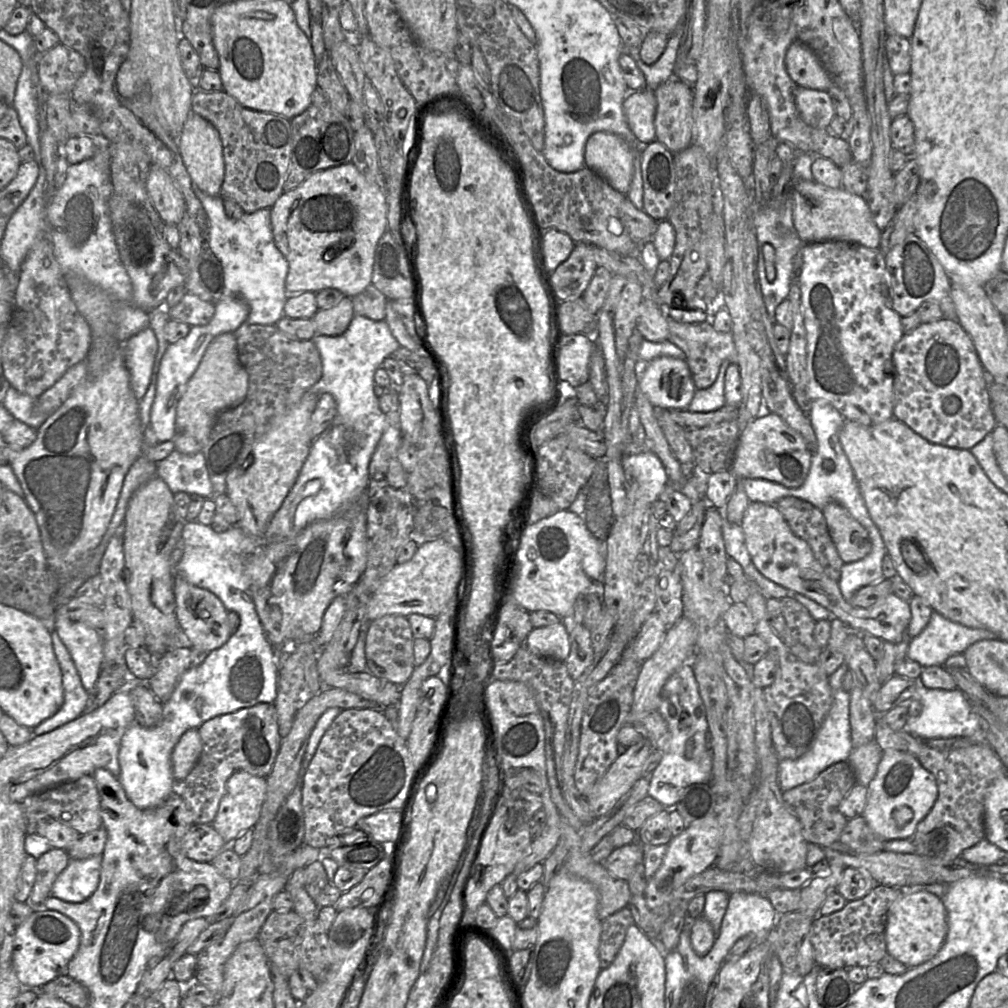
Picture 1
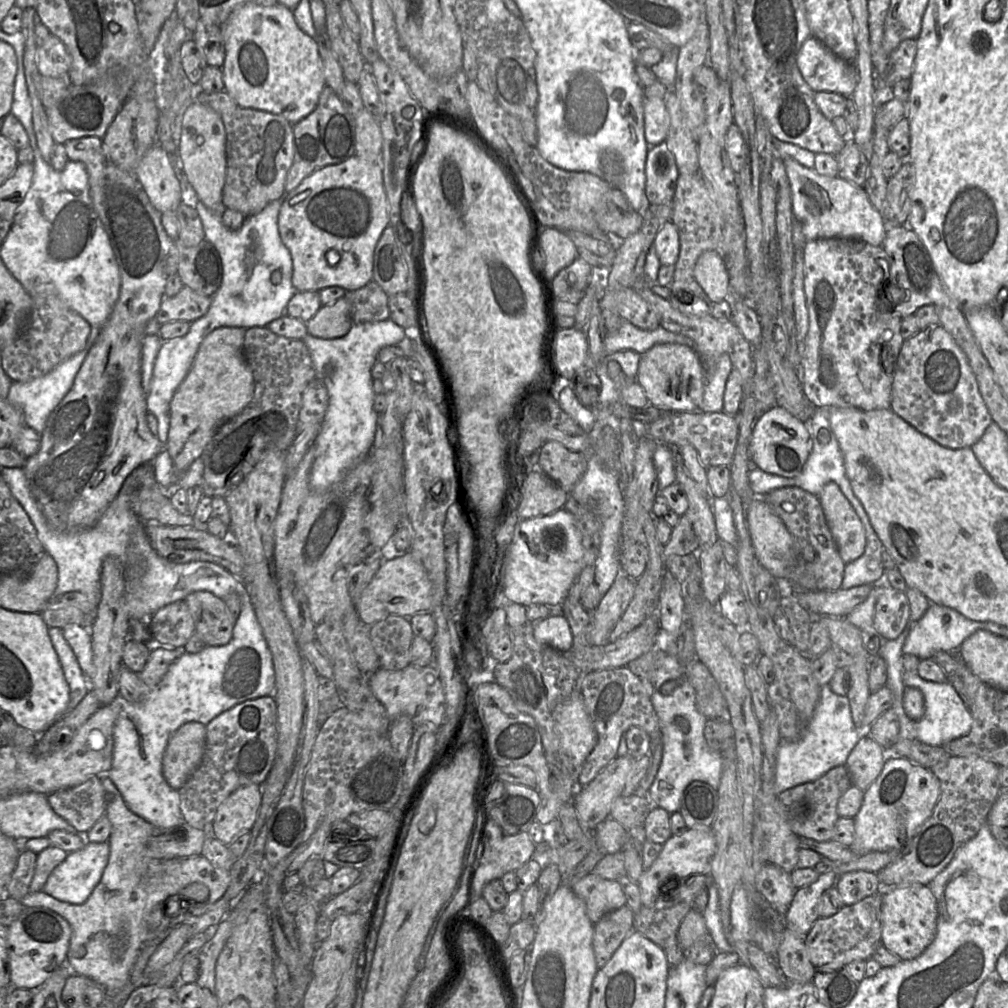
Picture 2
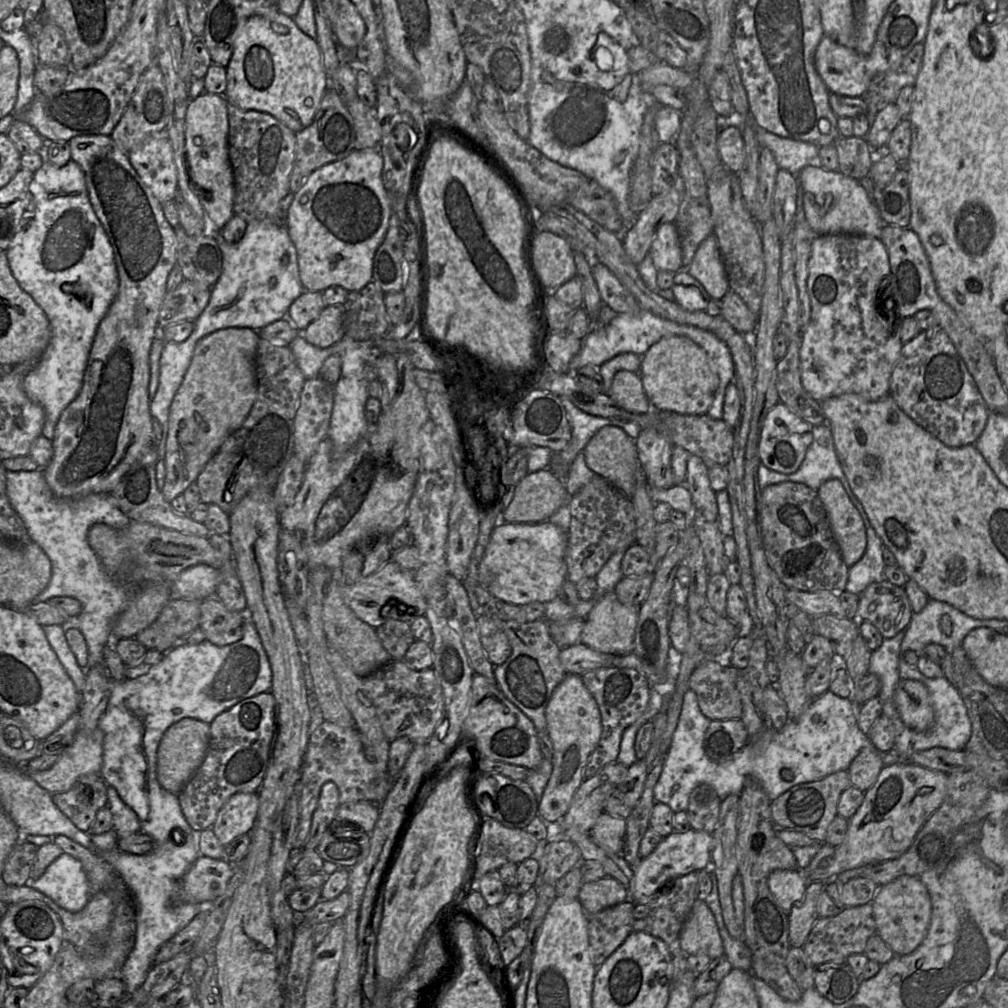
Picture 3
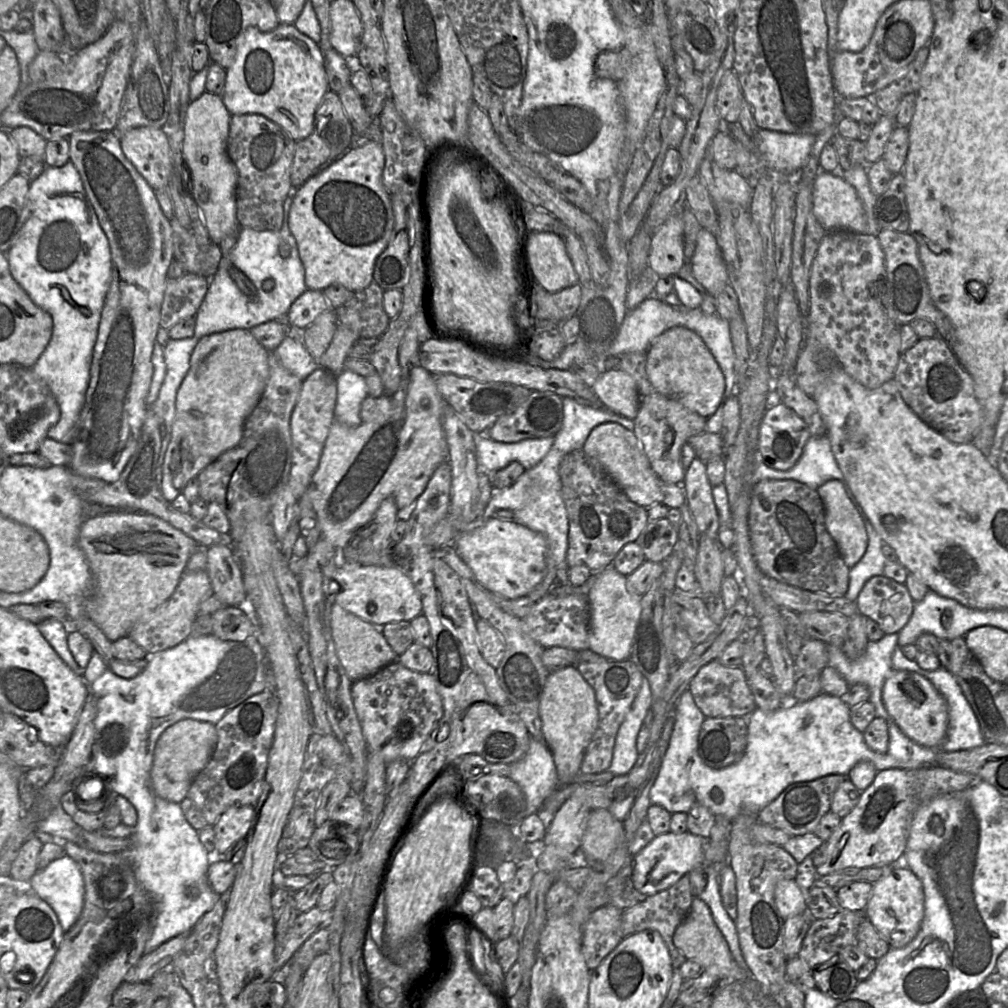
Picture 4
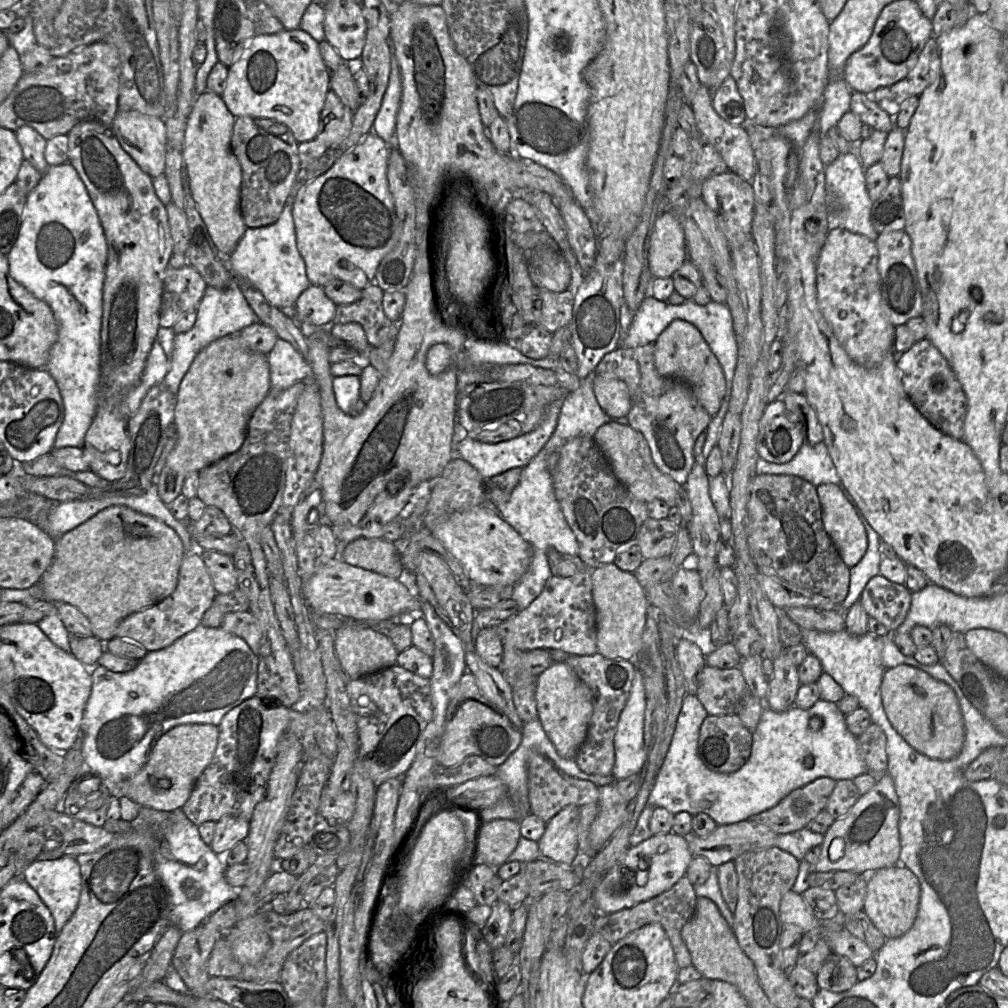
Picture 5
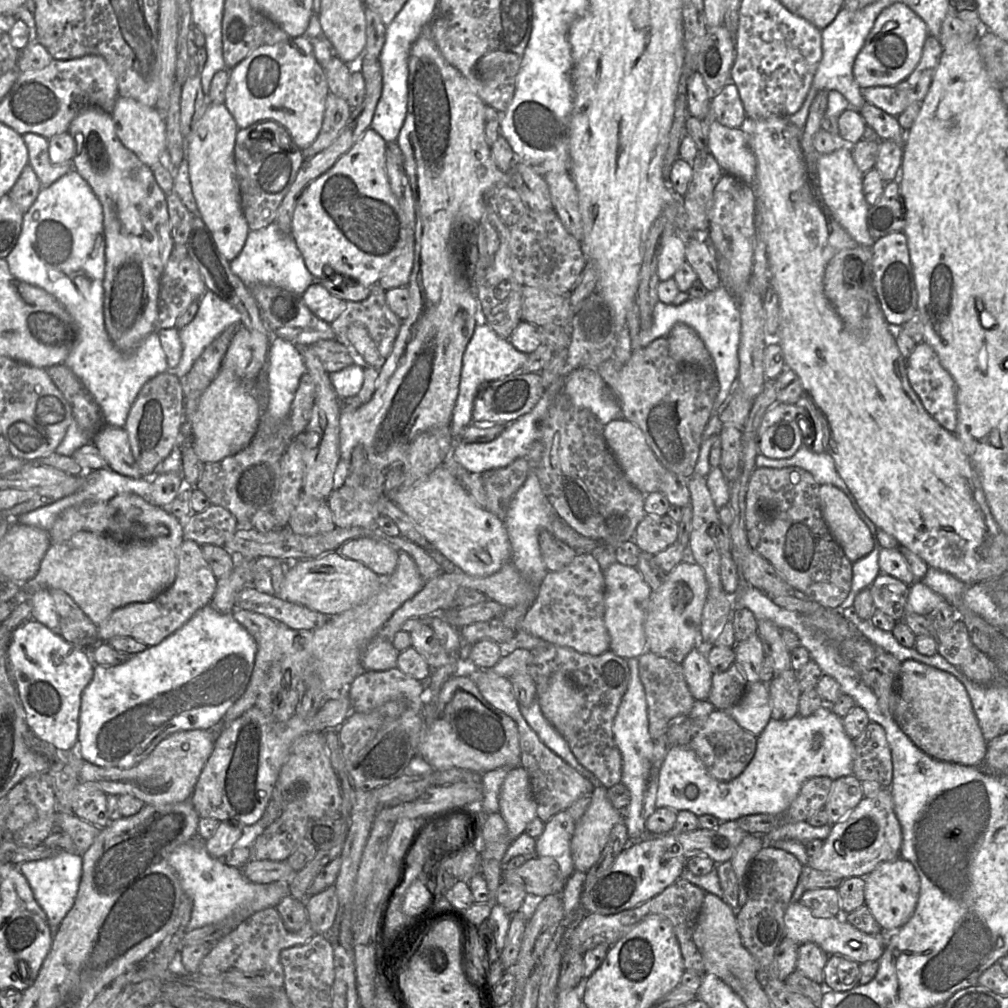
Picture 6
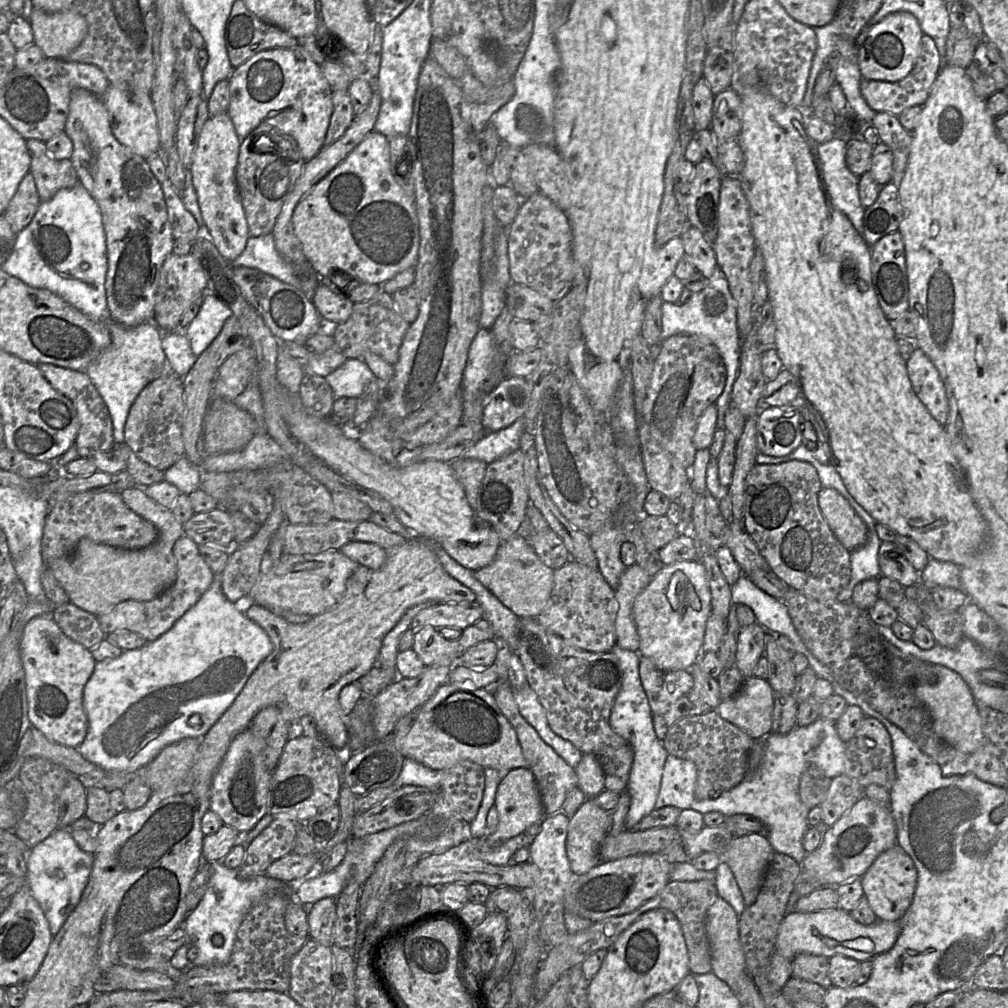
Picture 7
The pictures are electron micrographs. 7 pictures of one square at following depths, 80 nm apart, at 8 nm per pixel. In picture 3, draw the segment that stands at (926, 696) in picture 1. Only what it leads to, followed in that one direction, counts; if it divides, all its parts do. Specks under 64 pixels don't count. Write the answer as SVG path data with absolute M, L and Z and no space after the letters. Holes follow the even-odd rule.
M903 653L899 659L899 674L901 679L911 679L922 682L928 689L930 701L934 710L934 723L932 727L924 732L917 732L908 728L902 721L899 713L900 730L902 736L912 743L912 754L914 752L928 750L934 747L941 747L953 751L964 750L971 737L971 721L967 708L958 690L943 676L940 678L928 678L917 668L917 665L910 665L904 660Z

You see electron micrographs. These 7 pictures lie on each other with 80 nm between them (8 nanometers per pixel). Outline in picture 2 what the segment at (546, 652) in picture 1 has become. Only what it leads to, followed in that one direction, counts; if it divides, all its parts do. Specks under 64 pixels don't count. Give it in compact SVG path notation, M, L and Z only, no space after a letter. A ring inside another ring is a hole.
M550 615L534 623L533 635L538 643L566 653L572 646L573 637L567 619L563 615Z

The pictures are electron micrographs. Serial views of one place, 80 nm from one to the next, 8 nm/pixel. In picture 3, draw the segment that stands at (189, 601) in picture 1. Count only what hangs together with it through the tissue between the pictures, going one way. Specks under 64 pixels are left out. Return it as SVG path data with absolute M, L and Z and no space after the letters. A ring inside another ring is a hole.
M216 597L200 602L199 628L207 641L216 646L226 646L239 641L243 636L243 624L247 613L227 610Z

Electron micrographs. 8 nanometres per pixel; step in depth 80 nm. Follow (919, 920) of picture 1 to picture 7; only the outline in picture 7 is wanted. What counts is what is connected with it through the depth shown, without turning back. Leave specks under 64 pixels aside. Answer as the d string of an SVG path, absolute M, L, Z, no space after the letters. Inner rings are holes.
M897 843L882 852L861 877L864 895L878 920L900 921L910 907L917 884L912 858Z

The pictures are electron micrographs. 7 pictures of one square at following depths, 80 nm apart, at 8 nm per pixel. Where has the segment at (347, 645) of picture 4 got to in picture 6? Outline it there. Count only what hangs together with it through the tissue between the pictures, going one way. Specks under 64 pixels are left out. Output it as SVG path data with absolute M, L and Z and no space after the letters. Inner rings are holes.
M379 635L370 640L362 653L361 665L363 671L384 671L397 667L399 651L391 641Z

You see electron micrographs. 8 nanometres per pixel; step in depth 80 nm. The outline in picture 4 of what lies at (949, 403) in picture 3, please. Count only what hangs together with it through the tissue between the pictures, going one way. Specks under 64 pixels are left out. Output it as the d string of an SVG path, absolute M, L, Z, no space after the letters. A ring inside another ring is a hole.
M921 338L903 352L893 379L905 403L923 422L953 443L972 443L983 421L982 409L972 378L943 338Z

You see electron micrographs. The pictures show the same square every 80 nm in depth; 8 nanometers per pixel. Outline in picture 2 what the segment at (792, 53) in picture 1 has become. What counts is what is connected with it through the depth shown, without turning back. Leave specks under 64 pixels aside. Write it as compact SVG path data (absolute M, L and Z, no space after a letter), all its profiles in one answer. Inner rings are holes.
M811 37L804 42L797 55L797 65L815 92L835 92L852 97L858 83L855 64L834 55L818 39Z

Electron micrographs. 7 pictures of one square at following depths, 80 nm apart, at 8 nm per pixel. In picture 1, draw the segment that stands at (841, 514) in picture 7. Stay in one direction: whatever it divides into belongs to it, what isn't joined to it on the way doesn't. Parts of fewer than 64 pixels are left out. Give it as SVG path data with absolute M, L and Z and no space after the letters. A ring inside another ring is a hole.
M831 501L822 509L829 534L844 563L864 558L872 549L868 531L839 503Z

